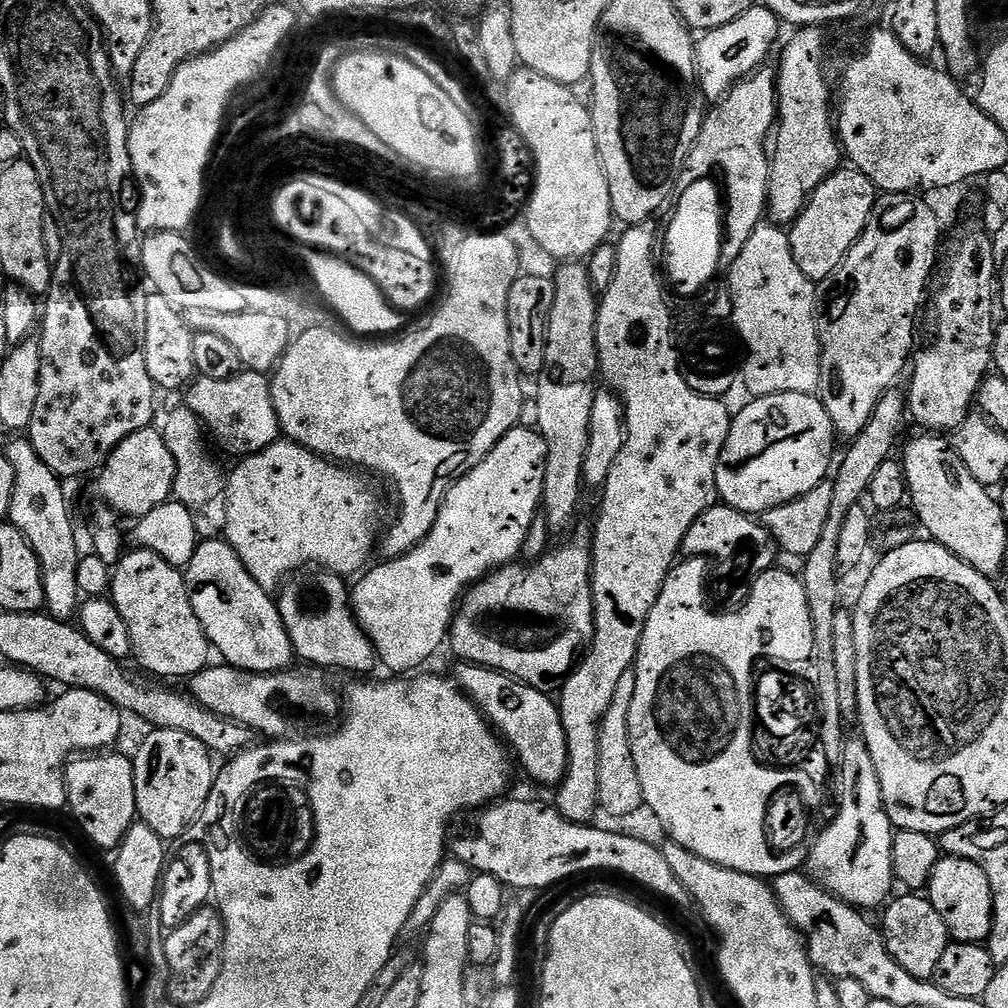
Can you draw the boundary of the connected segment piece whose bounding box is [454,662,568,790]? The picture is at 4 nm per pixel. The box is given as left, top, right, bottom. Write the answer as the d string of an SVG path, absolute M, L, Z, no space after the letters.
M463 662L457 665L455 683L479 708L484 719L507 741L518 764L520 759L525 774L534 783L549 790L559 786L564 781L568 765L566 730L562 730L559 703L549 693L539 692L513 676L495 672L493 668Z

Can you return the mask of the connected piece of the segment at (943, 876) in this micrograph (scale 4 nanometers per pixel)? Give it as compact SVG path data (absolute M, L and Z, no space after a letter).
M945 855L930 874L926 895L934 910L942 914L942 922L946 922L953 941L961 944L984 944L987 941L992 929L992 891L990 878L986 878L982 866Z

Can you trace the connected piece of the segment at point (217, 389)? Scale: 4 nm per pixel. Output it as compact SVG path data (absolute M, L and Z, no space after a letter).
M241 370L228 380L200 376L193 379L186 395L187 406L197 415L211 439L216 439L235 458L253 456L281 439L272 385L263 372Z

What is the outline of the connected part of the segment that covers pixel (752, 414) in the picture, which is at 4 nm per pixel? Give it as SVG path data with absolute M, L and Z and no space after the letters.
M779 392L773 396L758 396L747 402L749 404L732 417L730 434L716 467L716 490L723 503L739 512L763 514L771 508L805 496L810 490L814 490L814 486L829 479L830 469L833 467L832 451L836 448L838 437L834 422L830 414L826 414L826 406L822 406L819 395Z

